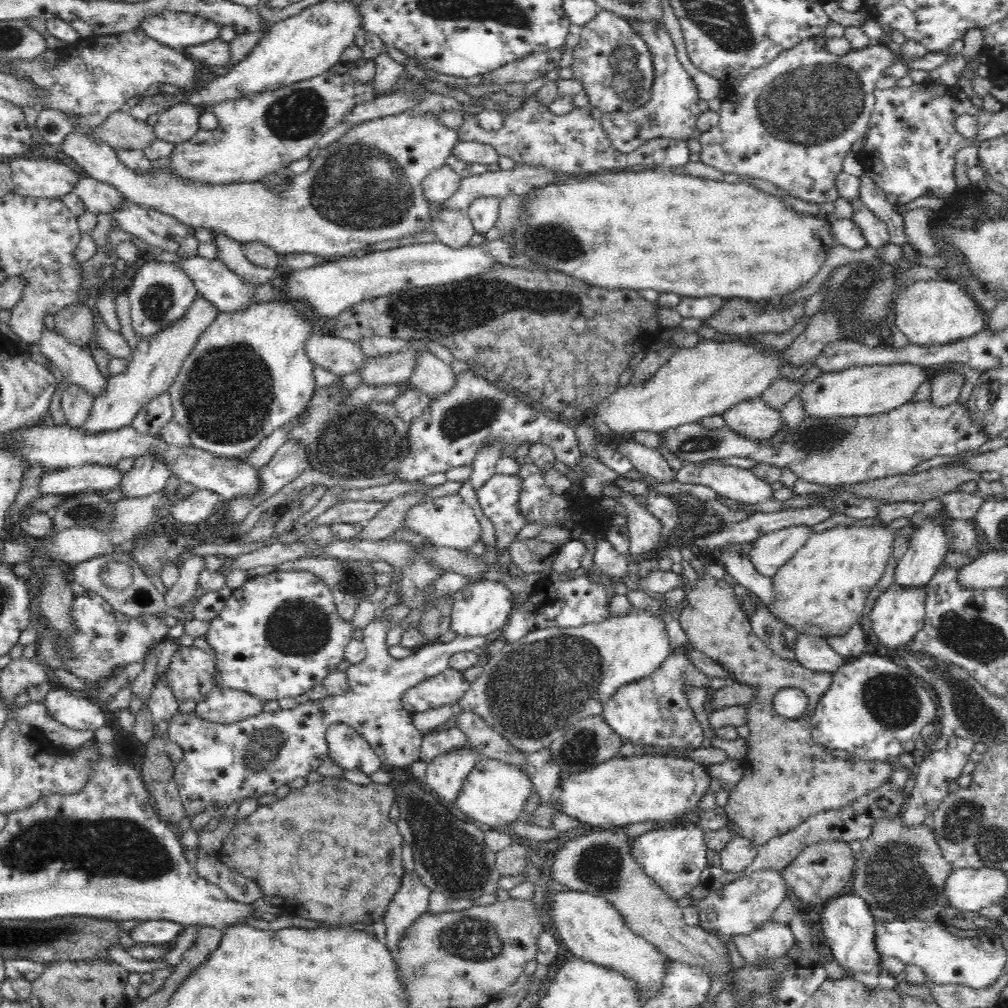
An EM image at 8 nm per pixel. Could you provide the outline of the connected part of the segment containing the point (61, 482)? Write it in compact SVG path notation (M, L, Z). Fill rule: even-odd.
M86 465L80 468L63 468L58 472L45 472L40 482L42 495L61 498L86 492L122 490L126 471L116 467Z

